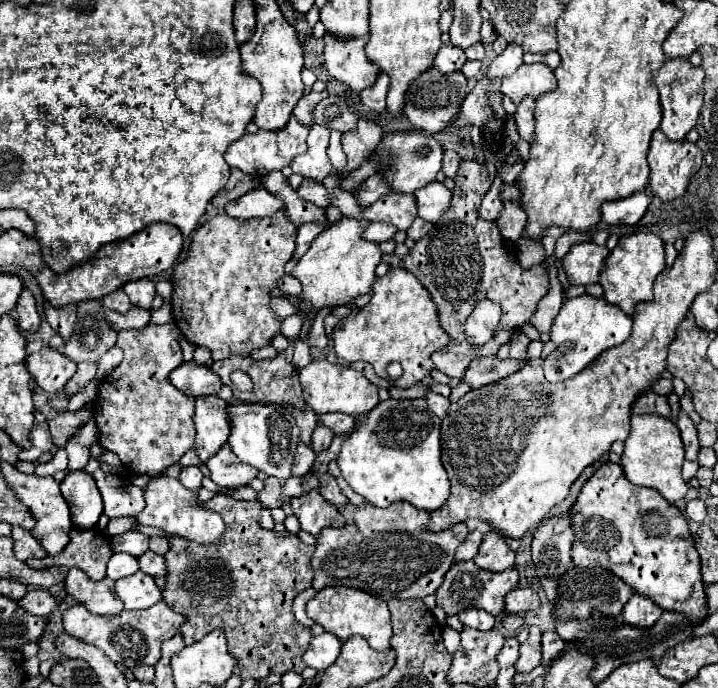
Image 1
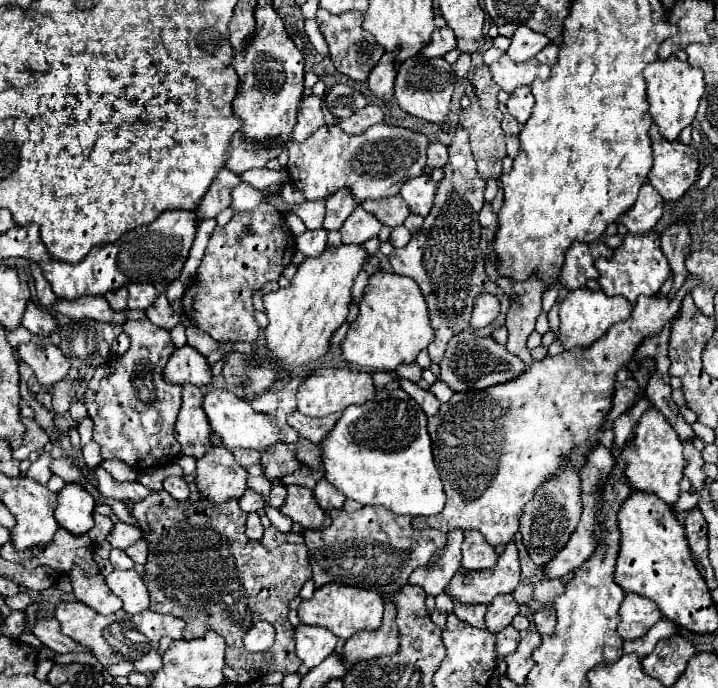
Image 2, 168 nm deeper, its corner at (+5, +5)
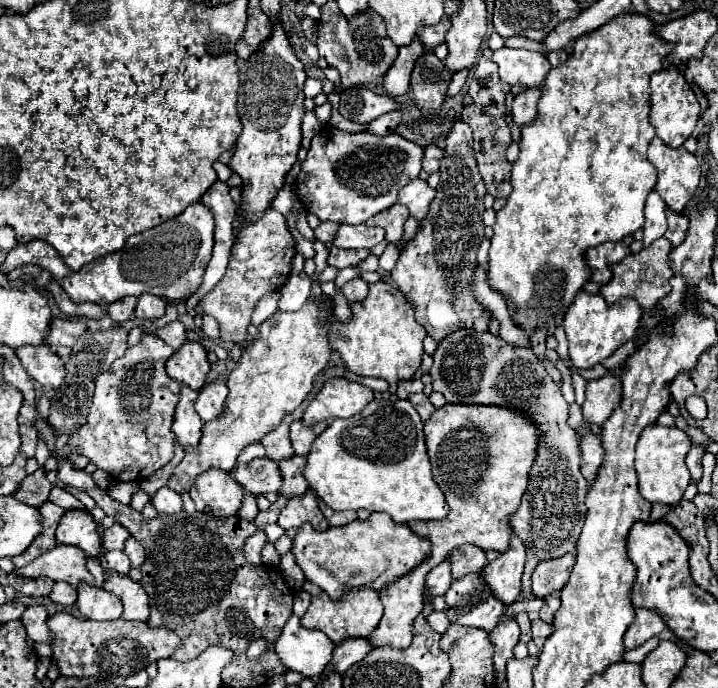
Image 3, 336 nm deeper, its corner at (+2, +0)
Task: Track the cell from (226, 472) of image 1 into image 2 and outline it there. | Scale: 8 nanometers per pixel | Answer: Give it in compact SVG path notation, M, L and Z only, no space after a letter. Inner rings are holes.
M210 447L206 455L196 463L196 479L194 479L196 489L202 497L206 497L212 503L240 499L246 491L246 479L248 479L248 473L244 471L244 467L240 467L234 461L234 455L226 447Z

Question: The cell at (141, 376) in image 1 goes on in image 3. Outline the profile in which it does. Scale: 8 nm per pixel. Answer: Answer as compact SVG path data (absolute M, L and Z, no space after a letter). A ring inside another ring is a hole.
M145 332L139 344L129 346L125 356L117 358L107 372L95 378L93 404L89 408L87 422L71 436L69 442L77 444L83 456L87 456L97 468L103 468L105 472L109 472L117 482L141 482L151 474L155 474L173 458L175 434L171 430L171 424L173 424L173 414L179 402L179 390L181 390L181 384L171 380L165 372L165 362L173 352L175 350L169 348L161 338Z

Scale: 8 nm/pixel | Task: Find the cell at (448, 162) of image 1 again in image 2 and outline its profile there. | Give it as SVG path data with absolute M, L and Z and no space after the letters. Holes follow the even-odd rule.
M430 143L428 145L428 167L442 169L446 161L448 161L448 147L442 143Z

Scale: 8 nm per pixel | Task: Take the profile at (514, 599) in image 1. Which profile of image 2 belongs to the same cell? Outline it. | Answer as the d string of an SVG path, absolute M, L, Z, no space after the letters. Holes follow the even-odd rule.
M498 595L486 613L486 629L492 633L500 633L506 625L512 623L514 615L518 613L518 603L512 595Z

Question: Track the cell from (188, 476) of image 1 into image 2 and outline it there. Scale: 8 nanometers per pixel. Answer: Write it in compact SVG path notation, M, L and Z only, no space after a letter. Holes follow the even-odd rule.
M166 477L164 491L170 493L170 497L174 497L176 501L186 501L190 495L190 489L182 477Z

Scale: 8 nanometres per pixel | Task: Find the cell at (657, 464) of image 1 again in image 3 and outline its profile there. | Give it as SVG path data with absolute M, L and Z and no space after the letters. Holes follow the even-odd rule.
M651 424L641 432L641 438L637 442L637 454L635 454L635 470L639 478L639 492L641 496L655 504L677 504L691 482L689 468L685 466L685 454L691 446L689 436L679 430L677 426L661 426L661 424Z

